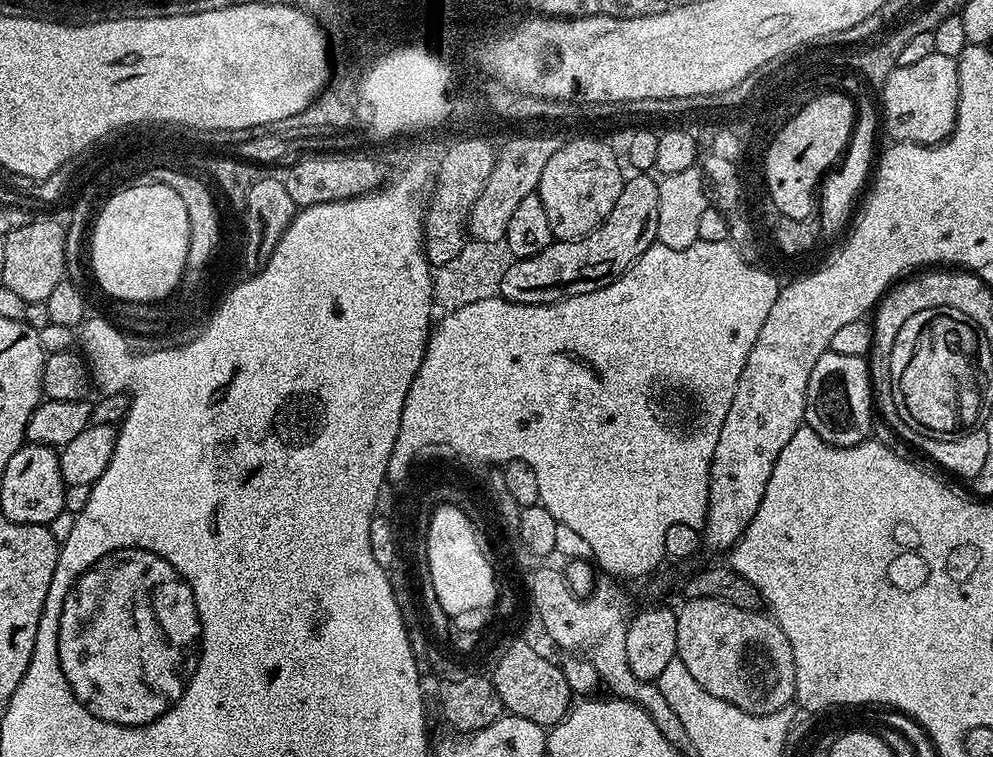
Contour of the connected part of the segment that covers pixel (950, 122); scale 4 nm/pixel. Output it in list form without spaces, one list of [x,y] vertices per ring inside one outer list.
[[[936,51],[930,54],[930,58],[922,58],[919,62],[913,62],[910,66],[898,66],[891,74],[884,79],[882,85],[884,91],[884,110],[882,106],[882,128],[892,135],[891,139],[905,144],[940,144],[954,130],[956,115],[958,114],[958,60],[957,57],[938,54]]]

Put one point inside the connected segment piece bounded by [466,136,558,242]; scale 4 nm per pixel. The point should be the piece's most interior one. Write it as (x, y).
(518, 170)

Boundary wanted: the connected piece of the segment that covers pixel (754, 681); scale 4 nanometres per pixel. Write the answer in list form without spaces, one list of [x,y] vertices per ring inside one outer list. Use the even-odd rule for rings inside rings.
[[[694,598],[684,600],[681,605],[676,612],[676,655],[702,690],[751,715],[774,714],[793,703],[794,654],[786,634],[782,634],[771,615],[760,610],[751,612],[718,598]]]

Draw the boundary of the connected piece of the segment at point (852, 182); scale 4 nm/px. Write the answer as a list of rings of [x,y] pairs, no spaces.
[[[864,96],[857,99],[857,118],[853,124],[852,136],[848,147],[836,169],[825,173],[818,190],[818,213],[820,219],[821,233],[827,236],[834,236],[849,225],[851,216],[855,209],[856,198],[865,187],[870,176],[872,161],[876,152],[874,150],[874,140],[876,138],[876,128],[878,132],[878,110],[876,110],[871,100]]]

